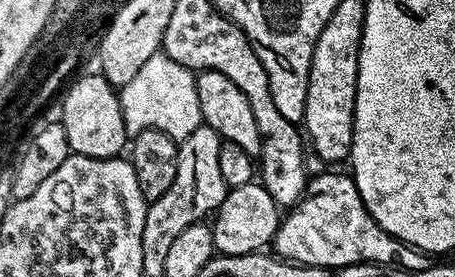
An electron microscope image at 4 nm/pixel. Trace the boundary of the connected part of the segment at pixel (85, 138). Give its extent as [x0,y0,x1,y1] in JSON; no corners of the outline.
[61,74,129,160]

